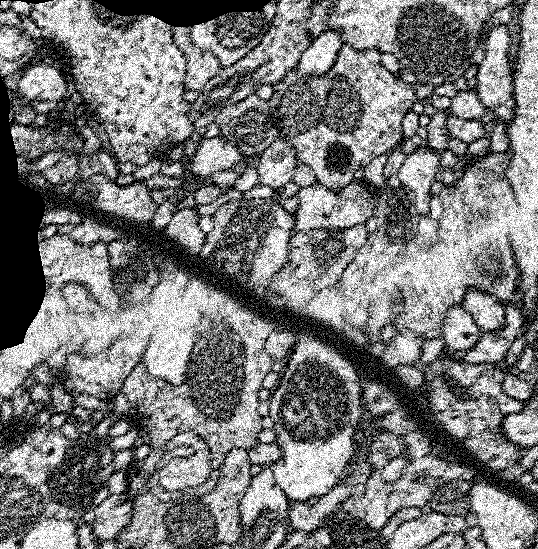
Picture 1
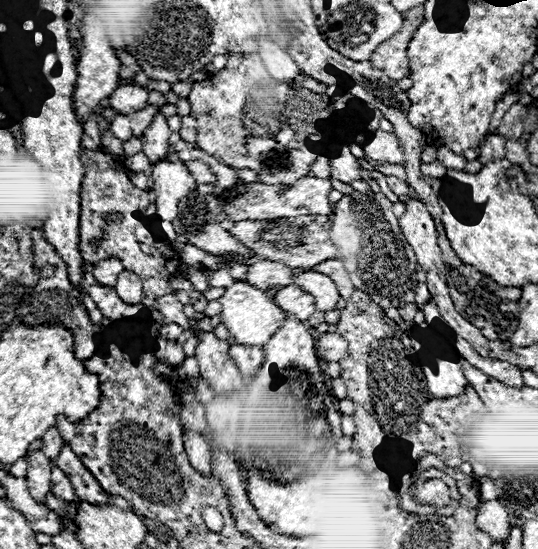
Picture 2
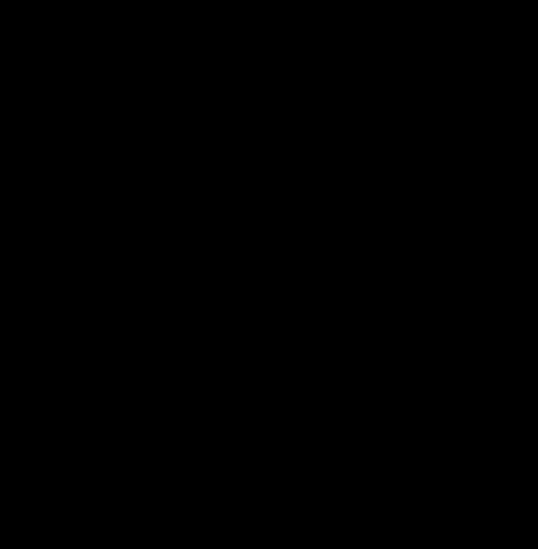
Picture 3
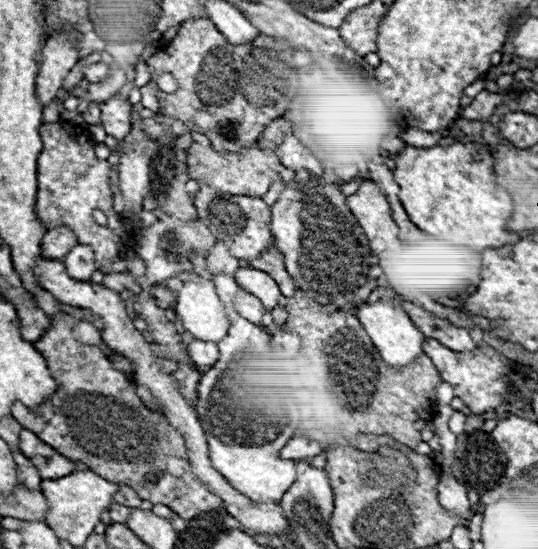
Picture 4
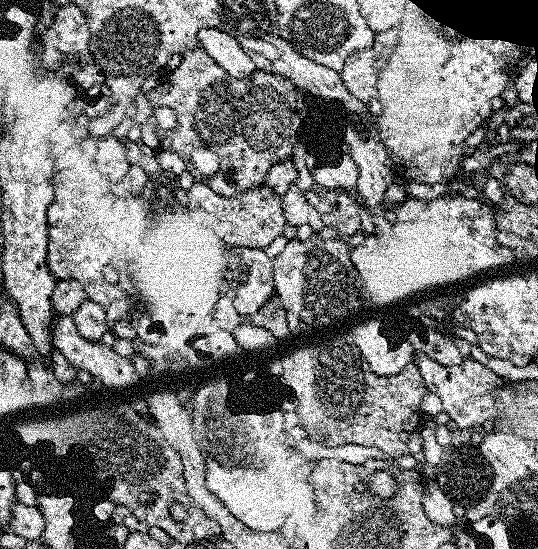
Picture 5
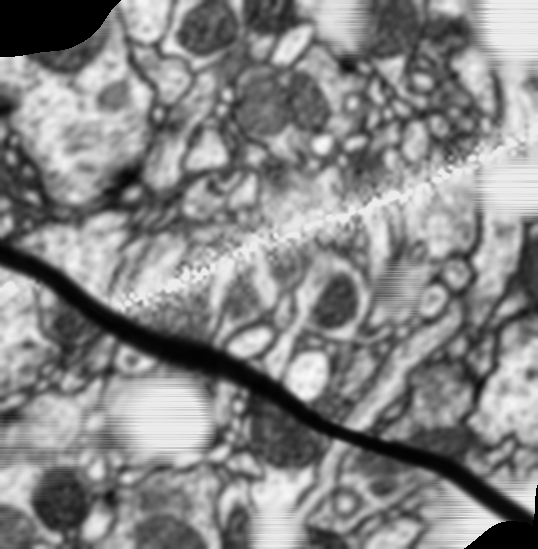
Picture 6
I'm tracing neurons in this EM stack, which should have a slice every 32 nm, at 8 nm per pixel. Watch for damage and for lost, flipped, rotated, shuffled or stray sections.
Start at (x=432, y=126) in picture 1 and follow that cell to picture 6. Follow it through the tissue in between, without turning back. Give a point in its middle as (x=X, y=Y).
(x=416, y=135)

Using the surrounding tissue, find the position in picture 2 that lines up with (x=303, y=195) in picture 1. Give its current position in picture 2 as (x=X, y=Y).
(x=321, y=187)

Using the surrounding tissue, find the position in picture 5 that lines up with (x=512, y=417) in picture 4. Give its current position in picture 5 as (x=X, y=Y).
(x=499, y=432)

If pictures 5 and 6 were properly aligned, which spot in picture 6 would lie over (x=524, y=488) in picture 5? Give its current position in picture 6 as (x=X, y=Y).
(x=3, y=517)

